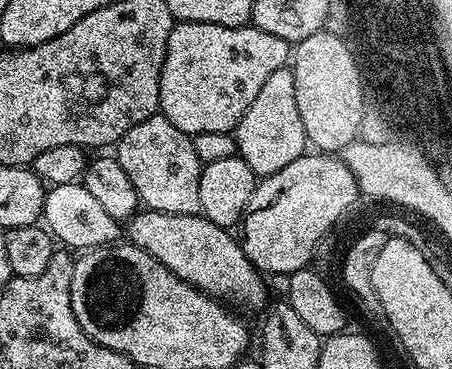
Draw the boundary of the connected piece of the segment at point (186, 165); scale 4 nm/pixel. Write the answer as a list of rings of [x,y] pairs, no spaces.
[[[162,114],[146,118],[146,122],[138,122],[134,130],[130,130],[115,145],[116,161],[126,170],[130,182],[134,182],[134,190],[138,190],[141,205],[153,212],[166,214],[197,215],[200,210],[198,202],[198,178],[201,162],[198,154],[194,154],[192,137],[178,130],[174,122],[170,122]]]

